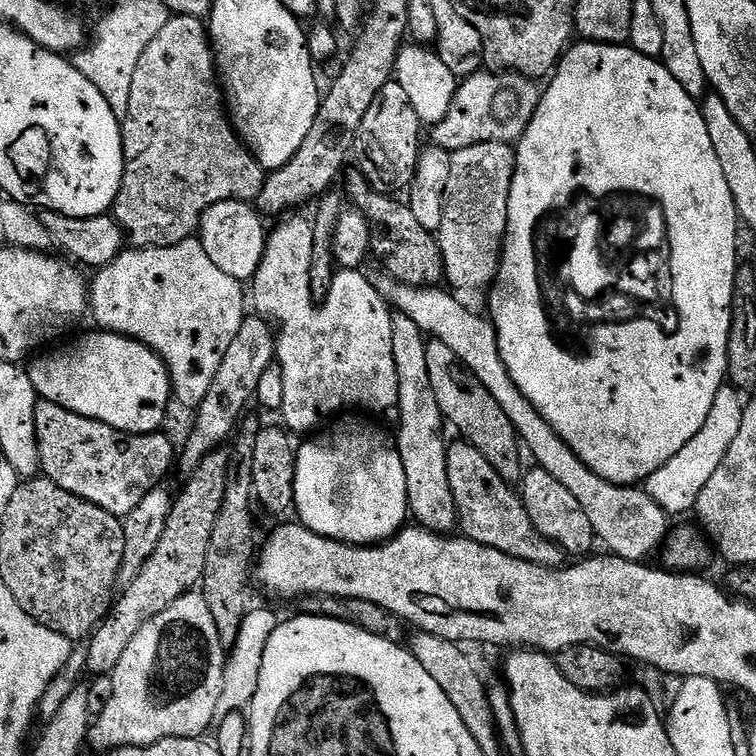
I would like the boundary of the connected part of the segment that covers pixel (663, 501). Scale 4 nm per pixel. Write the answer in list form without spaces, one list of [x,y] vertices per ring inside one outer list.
[[[725,386],[718,390],[718,398],[714,398],[714,406],[710,406],[710,415],[706,417],[706,422],[702,425],[702,430],[662,466],[662,470],[654,470],[650,478],[644,481],[642,487],[658,506],[662,506],[664,512],[675,514],[675,512],[689,512],[695,509],[698,502],[698,494],[702,494],[706,482],[710,482],[710,477],[714,475],[714,470],[718,470],[722,458],[726,458],[726,450],[730,450],[730,442],[738,435],[739,428],[742,427],[742,414],[746,400],[741,389]]]

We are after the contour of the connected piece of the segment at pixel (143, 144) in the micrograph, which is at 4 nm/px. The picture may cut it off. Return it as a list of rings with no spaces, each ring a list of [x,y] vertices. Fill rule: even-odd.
[[[169,15],[168,21],[162,26],[161,33],[154,42],[150,43],[150,46],[146,46],[146,52],[139,59],[138,68],[134,73],[133,89],[130,90],[129,113],[122,123],[122,131],[124,134],[124,173],[120,193],[117,194],[116,202],[112,205],[110,212],[121,230],[124,231],[127,243],[137,249],[165,248],[195,237],[200,231],[200,220],[206,214],[206,210],[210,210],[210,206],[223,200],[252,202],[260,195],[265,182],[266,170],[249,152],[248,145],[237,136],[236,129],[232,126],[230,113],[226,107],[226,97],[222,91],[221,81],[218,79],[216,57],[213,45],[210,43],[210,32],[201,17]]]

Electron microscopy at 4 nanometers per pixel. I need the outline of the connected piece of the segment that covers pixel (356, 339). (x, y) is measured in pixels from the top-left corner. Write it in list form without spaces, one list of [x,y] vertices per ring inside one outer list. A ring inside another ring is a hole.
[[[307,217],[290,218],[280,223],[269,231],[260,268],[250,282],[250,300],[257,308],[255,311],[276,327],[275,361],[283,374],[285,385],[280,416],[283,416],[283,425],[291,433],[301,436],[315,431],[314,428],[324,418],[344,407],[360,406],[382,412],[395,409],[400,398],[393,352],[393,313],[388,301],[380,295],[379,287],[363,276],[363,271],[340,270],[335,273],[333,289],[325,303],[315,304],[310,292],[313,246],[313,228]]]

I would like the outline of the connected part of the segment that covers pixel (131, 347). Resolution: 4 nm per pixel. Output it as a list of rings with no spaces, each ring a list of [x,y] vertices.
[[[92,330],[69,348],[44,355],[37,355],[27,365],[28,377],[40,400],[54,402],[74,414],[82,414],[82,418],[94,418],[119,432],[146,434],[165,427],[168,403],[174,400],[172,379],[162,357],[142,342]]]

